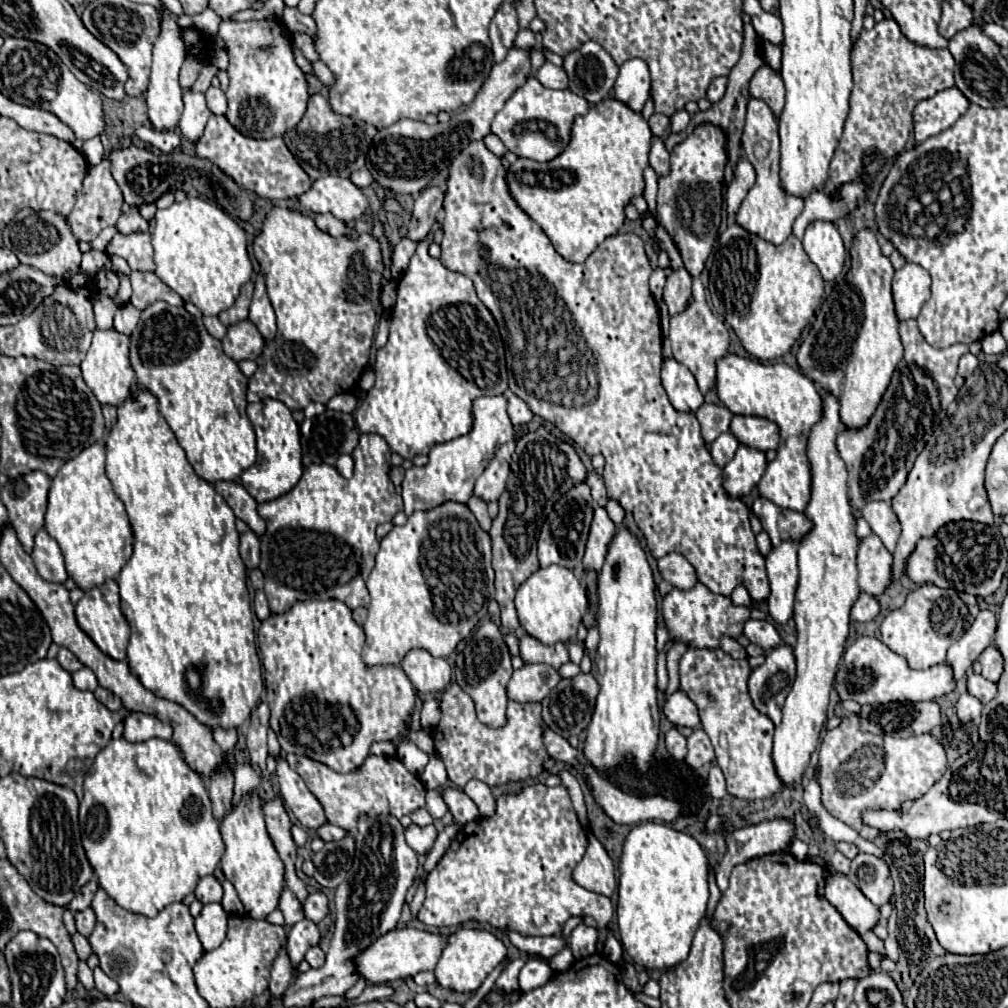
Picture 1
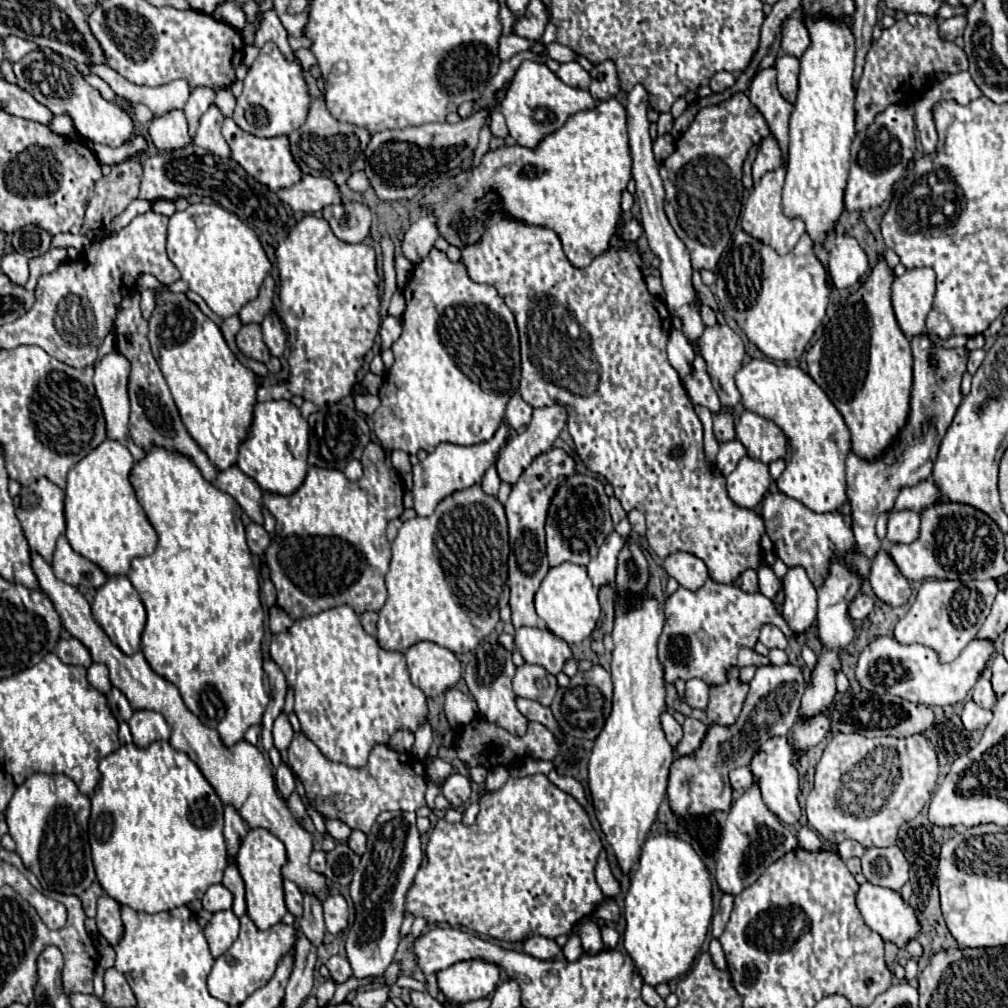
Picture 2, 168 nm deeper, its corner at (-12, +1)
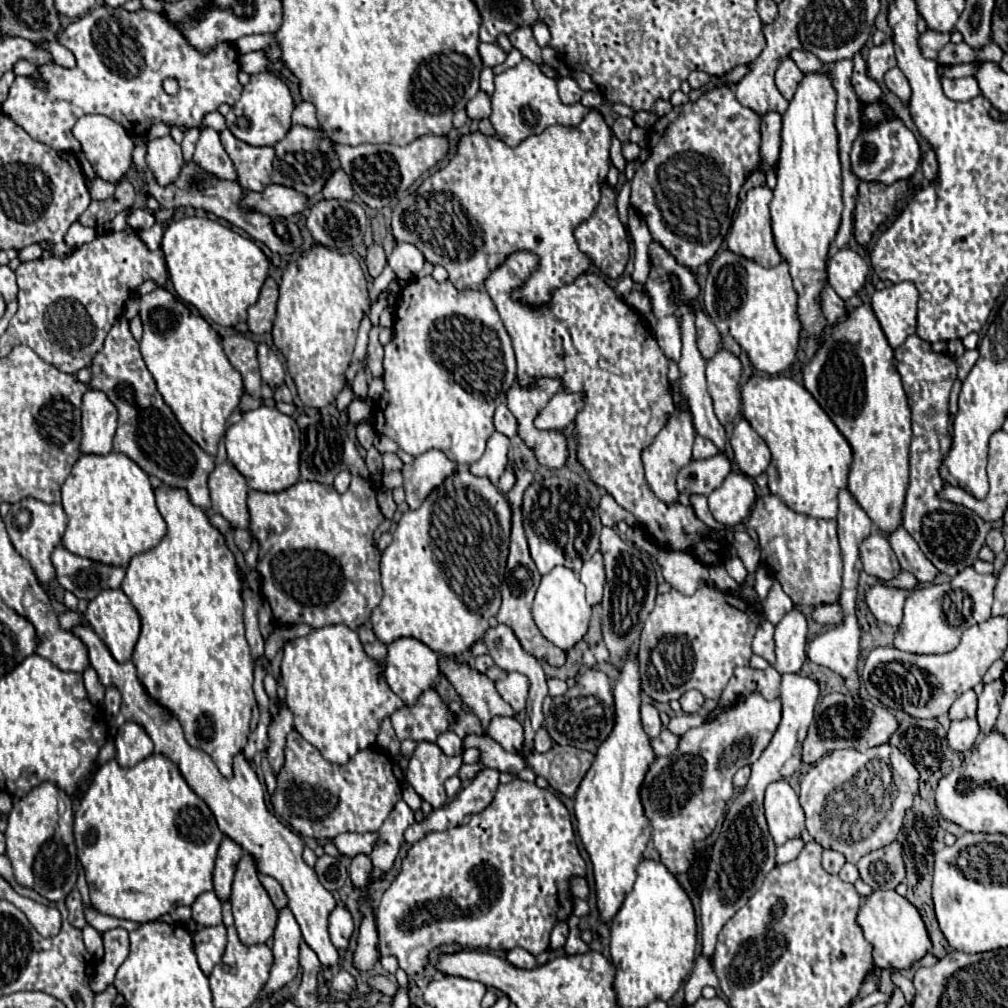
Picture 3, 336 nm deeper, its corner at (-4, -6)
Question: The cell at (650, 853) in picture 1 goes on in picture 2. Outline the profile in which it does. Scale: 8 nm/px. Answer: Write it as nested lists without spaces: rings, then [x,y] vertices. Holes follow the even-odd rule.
[[[665,834],[647,838],[641,852],[639,866],[631,878],[631,888],[625,896],[623,916],[627,922],[625,934],[623,934],[623,946],[631,956],[635,972],[641,976],[643,984],[649,984],[649,986],[667,984],[689,972],[695,956],[701,952],[701,946],[707,938],[707,930],[713,916],[709,872],[691,844]]]

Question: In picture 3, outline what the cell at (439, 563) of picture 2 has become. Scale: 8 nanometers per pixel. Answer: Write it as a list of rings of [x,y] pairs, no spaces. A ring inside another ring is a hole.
[[[457,471],[443,485],[439,485],[435,491],[431,491],[431,495],[423,501],[423,505],[419,509],[403,513],[403,517],[401,517],[395,533],[393,533],[391,545],[381,555],[383,599],[381,599],[379,607],[371,615],[371,623],[373,623],[373,631],[375,631],[377,639],[381,643],[389,645],[389,643],[393,643],[393,641],[397,641],[401,637],[413,637],[413,639],[425,643],[429,649],[433,649],[439,655],[447,655],[447,657],[453,655],[455,657],[455,655],[465,653],[477,639],[481,639],[485,635],[485,631],[489,629],[487,619],[491,615],[495,615],[495,609],[499,607],[499,601],[501,601],[499,585],[501,585],[501,575],[505,573],[505,561],[507,561],[507,553],[509,553],[509,531],[511,531],[511,511],[509,511],[507,497],[503,497],[499,493],[499,489],[493,483],[489,483],[489,479],[473,477],[469,471]]]

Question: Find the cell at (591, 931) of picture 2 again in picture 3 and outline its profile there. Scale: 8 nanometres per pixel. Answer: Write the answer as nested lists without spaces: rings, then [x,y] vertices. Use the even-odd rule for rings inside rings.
[[[571,915],[567,919],[567,925],[569,925],[569,937],[567,937],[567,943],[565,943],[565,953],[569,955],[577,955],[577,953],[589,953],[589,945],[581,939],[581,931],[579,931],[579,917]]]

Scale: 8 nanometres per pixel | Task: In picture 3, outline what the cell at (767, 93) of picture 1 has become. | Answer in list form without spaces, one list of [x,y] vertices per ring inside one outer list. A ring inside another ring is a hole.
[[[785,57],[785,59],[781,61],[781,65],[779,65],[777,73],[775,73],[775,83],[777,83],[777,89],[781,91],[781,95],[783,95],[787,101],[793,99],[795,89],[797,89],[797,83],[801,81],[801,75],[803,75],[803,73],[799,71],[799,67],[797,67],[789,57]]]

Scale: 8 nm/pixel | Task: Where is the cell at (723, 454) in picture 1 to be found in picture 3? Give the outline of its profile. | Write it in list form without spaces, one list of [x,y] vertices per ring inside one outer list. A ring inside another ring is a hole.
[[[715,455],[703,461],[691,461],[677,475],[677,489],[691,495],[709,495],[717,489],[731,471],[731,461],[725,455]]]

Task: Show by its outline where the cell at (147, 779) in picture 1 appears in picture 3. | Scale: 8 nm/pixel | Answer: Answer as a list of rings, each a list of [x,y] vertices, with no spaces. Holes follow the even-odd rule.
[[[153,753],[147,759],[139,761],[135,767],[121,767],[115,759],[107,761],[105,765],[99,767],[89,791],[81,797],[79,807],[75,811],[75,841],[77,841],[77,853],[79,853],[79,861],[85,869],[85,877],[87,877],[87,885],[89,885],[89,895],[91,895],[91,903],[99,913],[111,915],[111,917],[119,917],[119,919],[129,919],[135,923],[147,923],[153,919],[159,919],[165,913],[171,913],[175,907],[179,905],[193,905],[193,901],[205,893],[213,889],[213,867],[215,867],[215,857],[217,857],[217,849],[221,843],[223,833],[217,829],[215,817],[211,813],[211,809],[207,807],[207,803],[197,797],[197,793],[187,785],[185,777],[181,775],[179,767],[167,759],[165,755]]]

